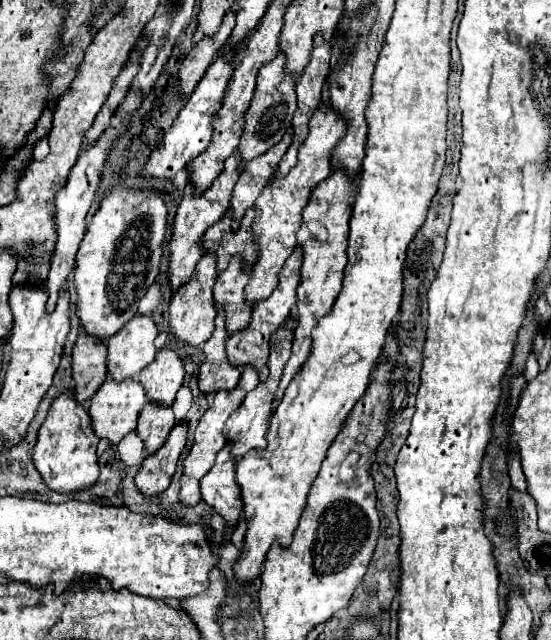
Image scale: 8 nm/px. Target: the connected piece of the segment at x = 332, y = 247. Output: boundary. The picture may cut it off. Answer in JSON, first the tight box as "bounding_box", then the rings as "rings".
{"bounding_box":[274,173,352,411],"rings":[[[336,173],[336,177],[326,177],[322,185],[318,185],[312,191],[312,197],[302,213],[302,227],[298,231],[298,245],[302,247],[302,269],[300,269],[300,285],[298,285],[298,303],[296,303],[296,317],[298,317],[298,327],[294,331],[294,341],[292,341],[292,355],[284,367],[280,385],[274,395],[274,411],[280,405],[280,399],[284,397],[286,387],[294,379],[294,375],[302,369],[302,365],[308,359],[310,345],[312,345],[312,329],[316,327],[318,319],[328,315],[340,289],[342,289],[342,277],[344,277],[344,267],[348,261],[346,249],[348,249],[348,221],[350,221],[350,211],[352,211],[352,201],[344,205],[344,193],[348,193],[348,185],[344,185],[344,177]]]}

